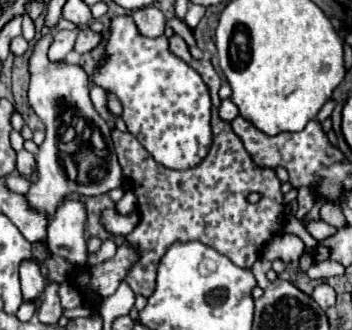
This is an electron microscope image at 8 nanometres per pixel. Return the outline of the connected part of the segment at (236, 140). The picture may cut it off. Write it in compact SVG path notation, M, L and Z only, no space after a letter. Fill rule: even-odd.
M180 35L170 39L170 51L194 67L210 89L214 141L200 165L174 171L156 163L132 133L122 133L116 129L112 131L114 147L120 151L120 165L130 167L130 175L126 175L126 179L134 183L134 195L138 197L140 213L138 227L126 235L126 243L132 243L132 247L140 251L140 259L130 267L124 281L136 295L144 297L152 295L158 261L174 241L202 241L232 259L238 267L250 269L264 245L282 231L280 219L284 219L284 193L280 191L280 179L272 169L256 167L240 137L232 131L230 123L218 117L220 77L214 71L210 59L194 59ZM252 193L260 193L262 199L258 203L250 203L248 195Z

